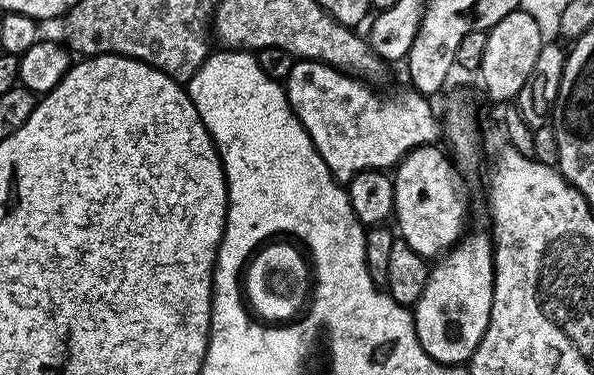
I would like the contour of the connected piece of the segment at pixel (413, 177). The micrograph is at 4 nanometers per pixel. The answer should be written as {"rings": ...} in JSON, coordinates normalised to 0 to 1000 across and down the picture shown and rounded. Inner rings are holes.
{"rings":[[[715,381],[687,405],[662,448],[662,603],[668,624],[719,696],[736,693],[769,653],[785,605],[785,520],[764,459],[766,437],[742,403],[742,389]]]}

